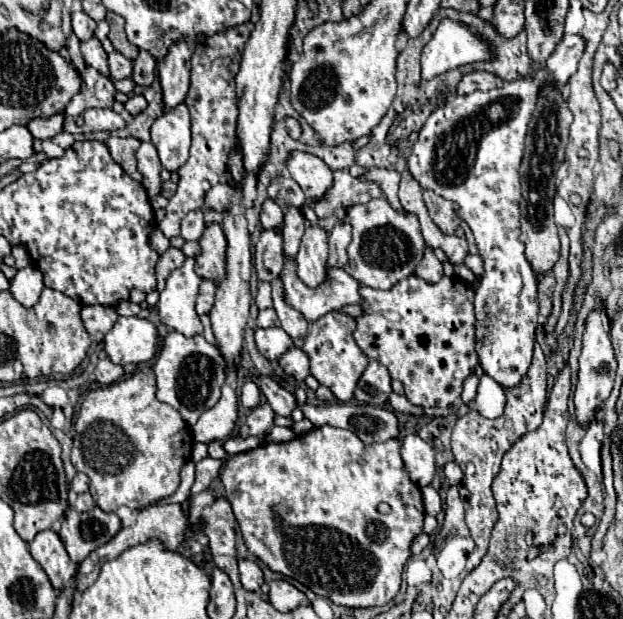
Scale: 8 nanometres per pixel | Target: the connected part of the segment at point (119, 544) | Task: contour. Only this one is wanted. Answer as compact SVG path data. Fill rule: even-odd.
M168 504L168 506L150 506L146 510L138 512L138 520L132 528L124 528L120 530L110 542L106 542L104 546L100 546L98 550L94 550L78 568L76 574L76 592L82 594L88 586L92 586L98 578L98 570L102 568L104 562L114 560L116 556L120 556L124 550L128 550L130 546L138 546L142 542L150 542L150 538L162 538L162 542L166 542L166 546L170 546L170 550L176 550L176 546L180 546L184 542L184 526L186 526L186 514L182 512L182 508L178 504Z

